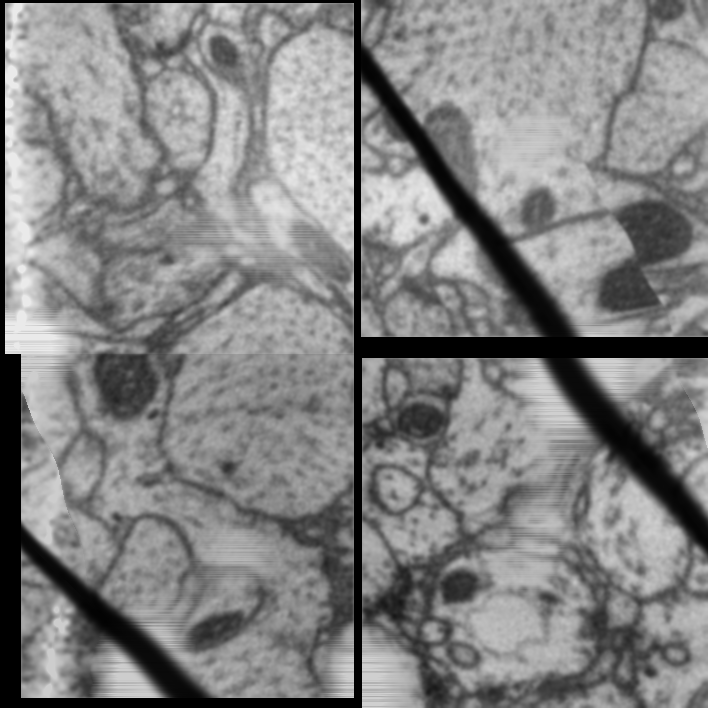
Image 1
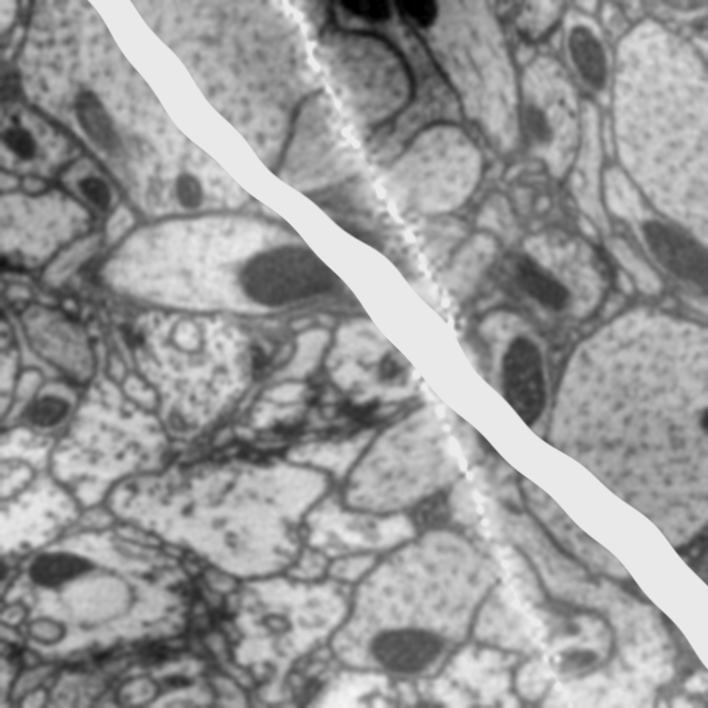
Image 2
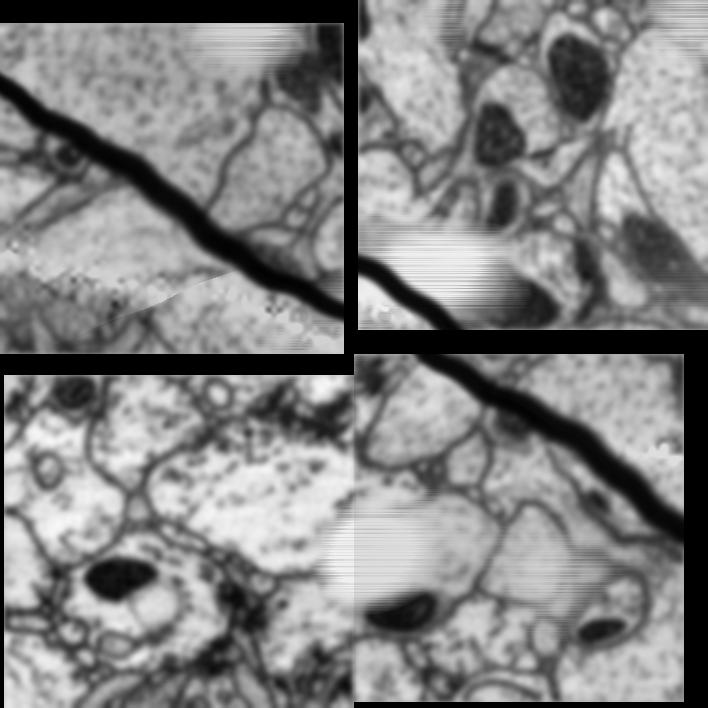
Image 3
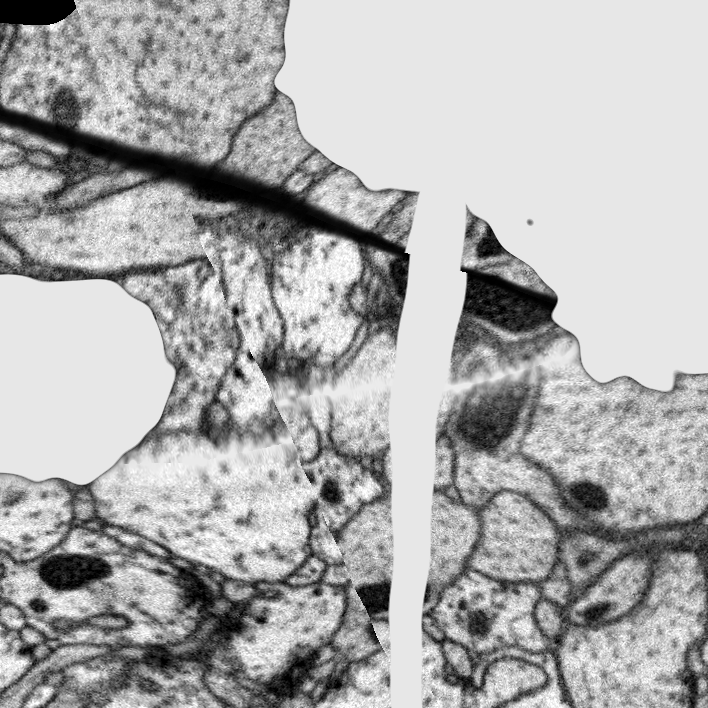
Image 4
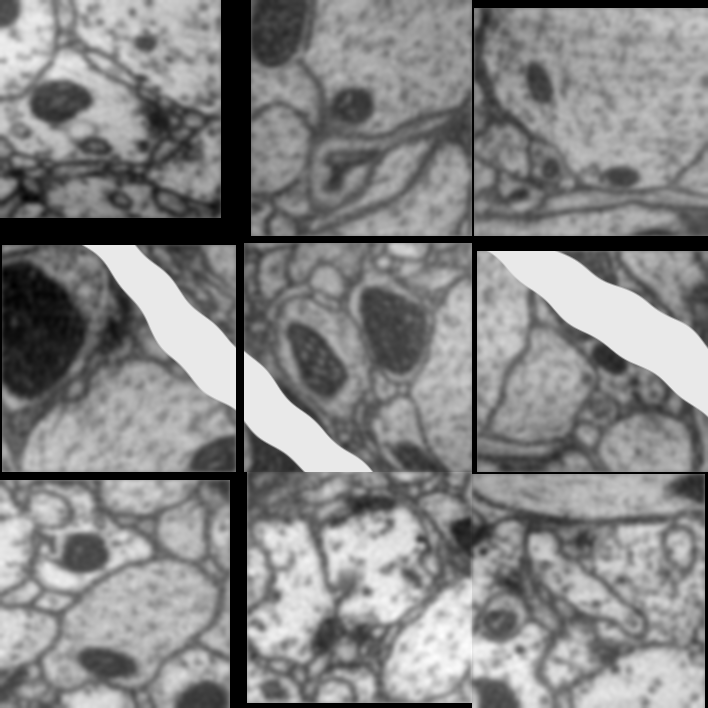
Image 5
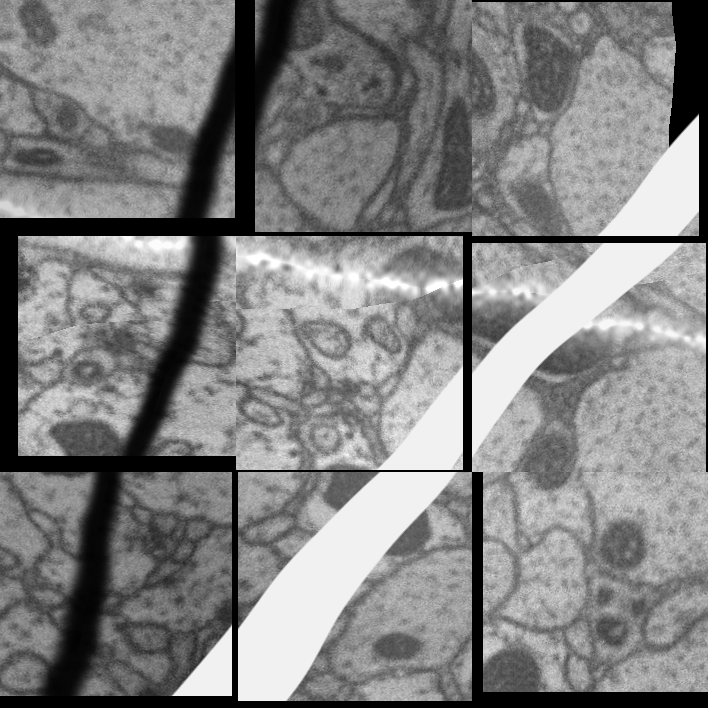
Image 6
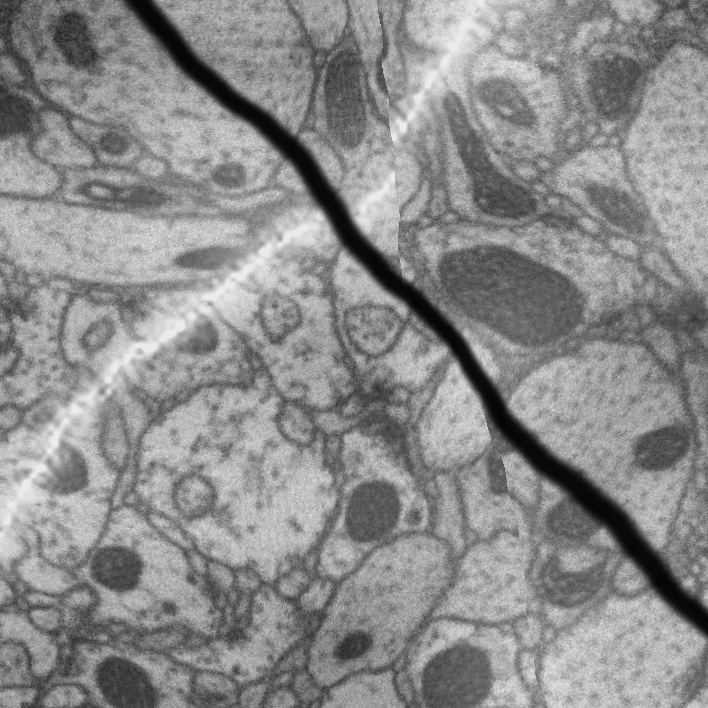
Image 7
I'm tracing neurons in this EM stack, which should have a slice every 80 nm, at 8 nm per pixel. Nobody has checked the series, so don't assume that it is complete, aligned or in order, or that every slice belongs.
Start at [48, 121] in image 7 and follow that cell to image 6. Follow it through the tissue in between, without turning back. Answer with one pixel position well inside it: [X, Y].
[9, 105]

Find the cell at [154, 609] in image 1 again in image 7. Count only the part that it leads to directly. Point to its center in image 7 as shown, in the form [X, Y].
[494, 584]

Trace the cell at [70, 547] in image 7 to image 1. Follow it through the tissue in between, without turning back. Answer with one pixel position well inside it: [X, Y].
[432, 529]

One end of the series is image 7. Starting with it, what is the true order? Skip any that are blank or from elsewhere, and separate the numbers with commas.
7, 6, 5, 4, 3, 2, 1

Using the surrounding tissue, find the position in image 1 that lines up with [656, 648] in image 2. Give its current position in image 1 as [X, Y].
[315, 592]

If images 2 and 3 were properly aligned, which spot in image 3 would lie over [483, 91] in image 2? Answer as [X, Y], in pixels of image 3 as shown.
[427, 111]

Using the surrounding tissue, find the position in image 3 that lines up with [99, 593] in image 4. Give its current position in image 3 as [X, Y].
[150, 606]

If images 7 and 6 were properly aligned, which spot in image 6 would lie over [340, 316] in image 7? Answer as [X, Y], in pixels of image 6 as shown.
[292, 326]

